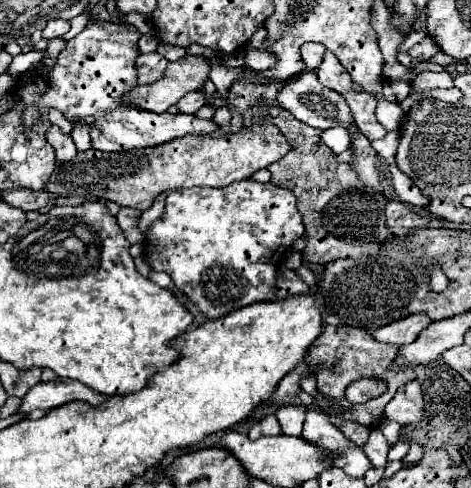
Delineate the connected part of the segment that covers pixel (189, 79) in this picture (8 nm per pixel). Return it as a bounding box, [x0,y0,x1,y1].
[118,55,210,113]

